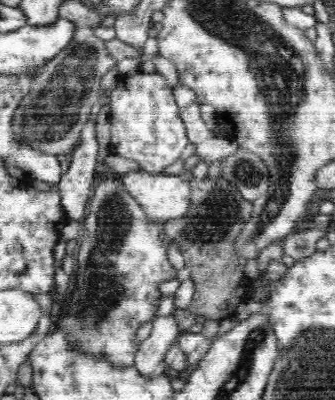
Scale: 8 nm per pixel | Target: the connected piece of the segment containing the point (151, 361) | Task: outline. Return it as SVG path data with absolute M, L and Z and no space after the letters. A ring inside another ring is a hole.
M173 314L154 318L150 335L139 342L138 351L135 353L135 364L139 372L146 375L146 378L169 373L165 356L180 335L180 328Z

